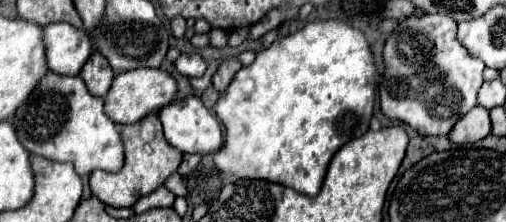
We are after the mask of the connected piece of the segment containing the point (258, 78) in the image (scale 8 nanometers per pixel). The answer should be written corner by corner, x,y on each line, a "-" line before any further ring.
321,20
321,22
311,22
305,24
301,30
297,30
295,34
289,34
283,40
275,40
267,50
257,52
257,58
251,66
243,66
233,82
229,84
227,92
217,100
215,104
215,114
217,118
225,124
225,144
219,152
213,154
215,164
221,172
225,174
235,174
239,178
261,178
261,180
271,180
283,186
291,186
293,190
299,190
301,194
307,196
317,196
317,192
321,190
327,166
333,158
333,154
347,142
351,142
353,138
363,136
369,130
369,122
373,118
373,106
375,106
375,78
377,78
377,66
375,66
375,58
371,52
369,42
365,40
365,34
349,24
345,24
343,20

